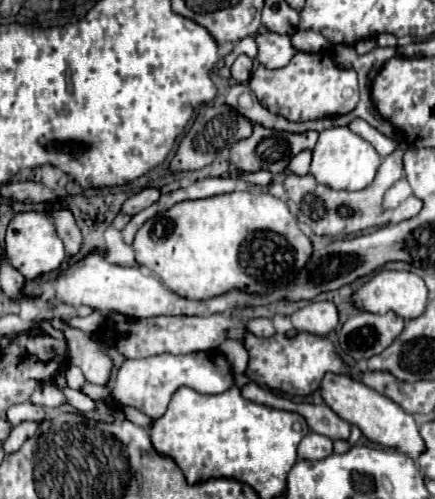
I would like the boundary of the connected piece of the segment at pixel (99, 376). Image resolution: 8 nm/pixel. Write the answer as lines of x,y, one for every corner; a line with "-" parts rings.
53,317
51,323
61,329
69,341
69,363
81,367
89,383
107,385
113,371
113,361
107,355
107,347
93,333
69,327
61,317

